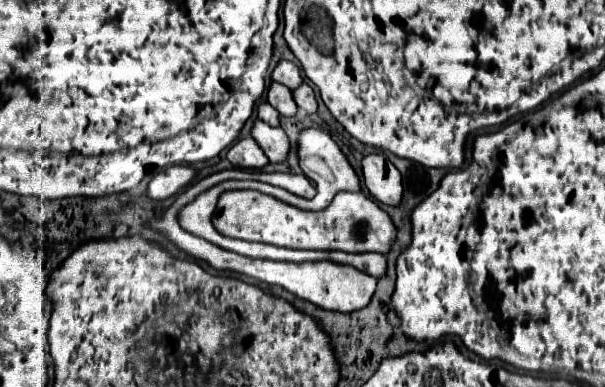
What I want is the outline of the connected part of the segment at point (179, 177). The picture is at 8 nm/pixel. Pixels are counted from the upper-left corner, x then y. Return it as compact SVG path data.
M173 165L159 171L153 181L149 183L149 197L151 199L169 199L191 185L195 179L197 169L191 165Z

